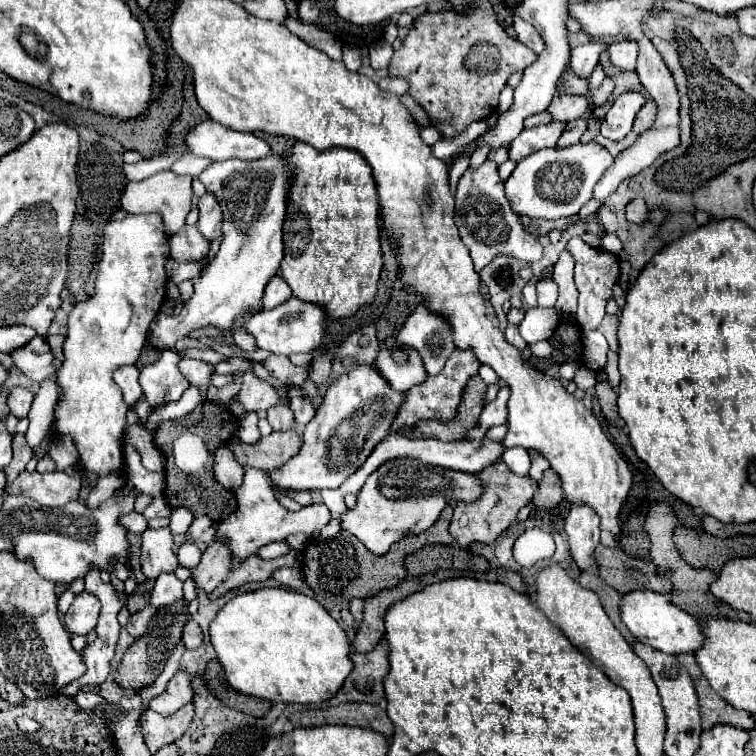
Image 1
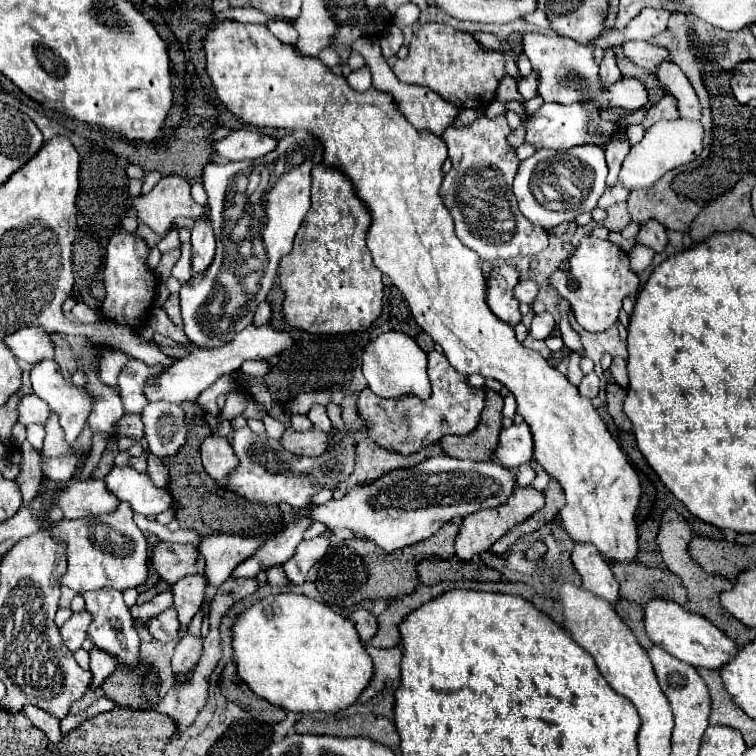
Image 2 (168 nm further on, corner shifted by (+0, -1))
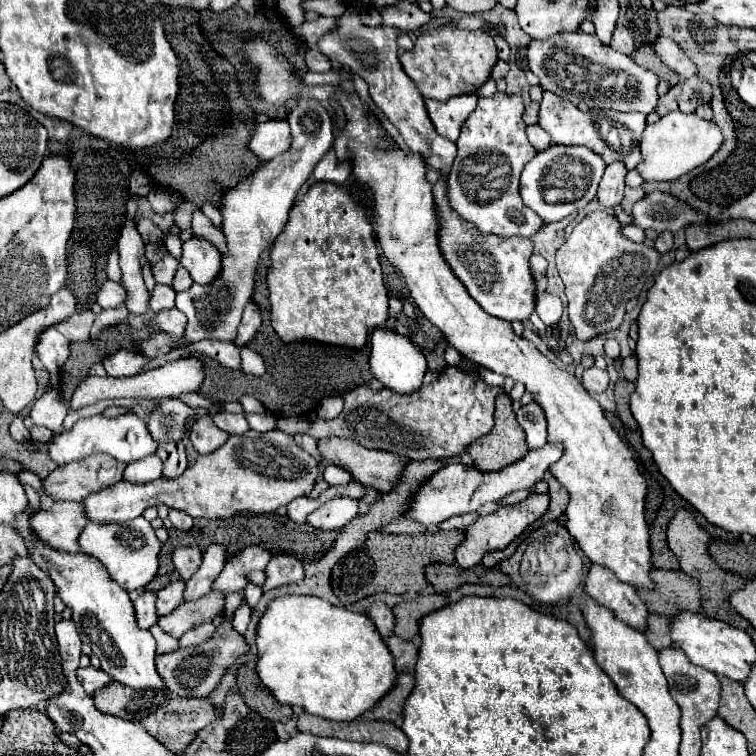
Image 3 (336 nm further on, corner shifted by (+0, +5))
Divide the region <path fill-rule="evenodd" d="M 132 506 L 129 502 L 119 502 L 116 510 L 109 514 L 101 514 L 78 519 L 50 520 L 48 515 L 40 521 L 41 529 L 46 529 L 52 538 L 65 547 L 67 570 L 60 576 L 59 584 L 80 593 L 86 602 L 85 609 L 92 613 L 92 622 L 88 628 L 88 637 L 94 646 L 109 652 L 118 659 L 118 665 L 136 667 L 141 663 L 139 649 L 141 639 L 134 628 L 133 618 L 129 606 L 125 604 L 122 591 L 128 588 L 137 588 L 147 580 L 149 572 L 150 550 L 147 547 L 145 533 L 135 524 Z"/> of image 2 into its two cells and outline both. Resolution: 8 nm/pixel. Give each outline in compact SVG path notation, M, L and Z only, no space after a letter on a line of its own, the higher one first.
M119 502L116 510L109 514L101 514L78 519L50 520L48 515L40 521L41 529L46 529L52 538L65 547L65 557L67 557L67 570L60 576L59 584L74 590L76 593L87 593L87 591L101 588L113 588L113 590L123 591L128 588L137 588L147 580L149 572L150 550L147 547L145 533L140 531L140 527L135 524L132 506L129 502Z
M101 588L82 593L86 602L85 609L92 613L92 622L88 628L88 637L92 639L94 646L109 652L118 659L118 665L136 667L141 663L139 649L141 639L134 628L133 618L129 612L129 606L125 604L122 591L113 588Z

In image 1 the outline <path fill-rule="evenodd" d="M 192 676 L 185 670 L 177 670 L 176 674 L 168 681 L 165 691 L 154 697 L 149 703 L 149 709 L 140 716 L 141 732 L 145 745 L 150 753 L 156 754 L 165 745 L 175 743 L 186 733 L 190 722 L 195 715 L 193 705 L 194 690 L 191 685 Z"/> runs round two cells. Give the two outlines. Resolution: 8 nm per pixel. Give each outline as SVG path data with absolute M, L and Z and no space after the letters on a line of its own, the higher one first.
M177 670L176 674L168 681L165 691L154 697L149 703L149 709L171 715L179 711L180 707L193 702L194 690L191 685L192 676L185 670Z
M193 702L183 705L171 715L161 715L153 709L143 713L140 716L141 732L150 753L156 754L165 745L180 739L193 721L194 715Z

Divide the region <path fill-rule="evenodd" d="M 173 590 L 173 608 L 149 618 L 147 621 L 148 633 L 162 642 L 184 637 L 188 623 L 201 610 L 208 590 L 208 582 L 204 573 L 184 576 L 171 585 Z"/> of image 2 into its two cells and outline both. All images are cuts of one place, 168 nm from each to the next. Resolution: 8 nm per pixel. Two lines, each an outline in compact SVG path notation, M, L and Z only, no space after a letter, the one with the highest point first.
M204 573L184 576L171 585L173 590L173 609L176 609L177 617L181 625L178 634L184 637L187 633L188 623L196 613L201 610L208 590L208 582Z
M170 608L163 613L149 618L147 621L148 633L155 639L162 642L170 642L172 639L179 638L178 631L181 625L179 623L176 609Z

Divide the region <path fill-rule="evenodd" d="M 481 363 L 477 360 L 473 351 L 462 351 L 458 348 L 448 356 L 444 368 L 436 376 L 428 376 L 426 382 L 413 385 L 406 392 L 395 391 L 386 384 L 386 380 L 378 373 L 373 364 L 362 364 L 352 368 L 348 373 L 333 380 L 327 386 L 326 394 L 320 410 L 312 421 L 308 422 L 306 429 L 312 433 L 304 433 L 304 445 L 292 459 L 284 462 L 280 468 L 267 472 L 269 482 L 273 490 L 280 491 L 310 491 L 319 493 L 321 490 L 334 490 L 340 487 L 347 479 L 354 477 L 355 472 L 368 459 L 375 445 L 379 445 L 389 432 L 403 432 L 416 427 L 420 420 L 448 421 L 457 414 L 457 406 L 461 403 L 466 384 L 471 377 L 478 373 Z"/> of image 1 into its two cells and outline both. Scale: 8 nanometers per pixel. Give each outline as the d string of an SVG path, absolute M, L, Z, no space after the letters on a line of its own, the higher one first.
M458 348L448 356L444 368L436 376L428 376L426 382L413 385L408 391L403 392L403 400L396 413L395 421L389 432L403 432L416 427L420 420L440 420L448 421L457 414L457 406L461 403L466 384L471 377L478 373L481 363L477 360L473 351L462 351Z
M362 364L333 380L327 386L320 410L304 433L304 445L292 459L280 468L267 472L273 490L310 491L334 490L355 472L368 459L375 445L379 445L395 421L396 413L403 400L403 392L395 391L386 384L373 364Z

